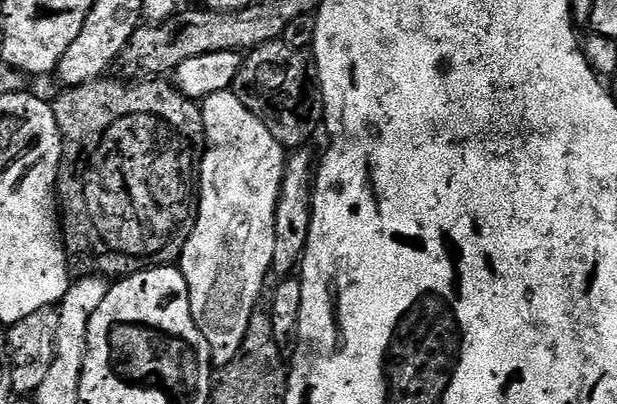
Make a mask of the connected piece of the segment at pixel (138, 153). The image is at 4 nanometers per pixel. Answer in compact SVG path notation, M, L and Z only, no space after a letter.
M98 79L96 81L88 81L82 85L74 85L66 88L65 93L61 93L57 97L57 101L52 102L53 114L57 120L57 126L61 132L61 169L57 173L57 192L55 194L56 200L59 202L59 221L63 226L63 248L65 256L69 262L70 270L77 275L100 275L106 279L120 279L123 277L130 277L133 273L142 273L144 269L158 269L161 265L173 265L180 262L181 252L189 238L189 232L193 229L195 220L195 202L199 197L199 170L201 167L201 155L205 143L205 128L203 127L203 119L201 118L201 107L198 102L189 100L188 97L182 97L177 92L172 84L164 85L164 80L161 79L145 79L140 83L126 83L121 81L109 81L110 79Z

